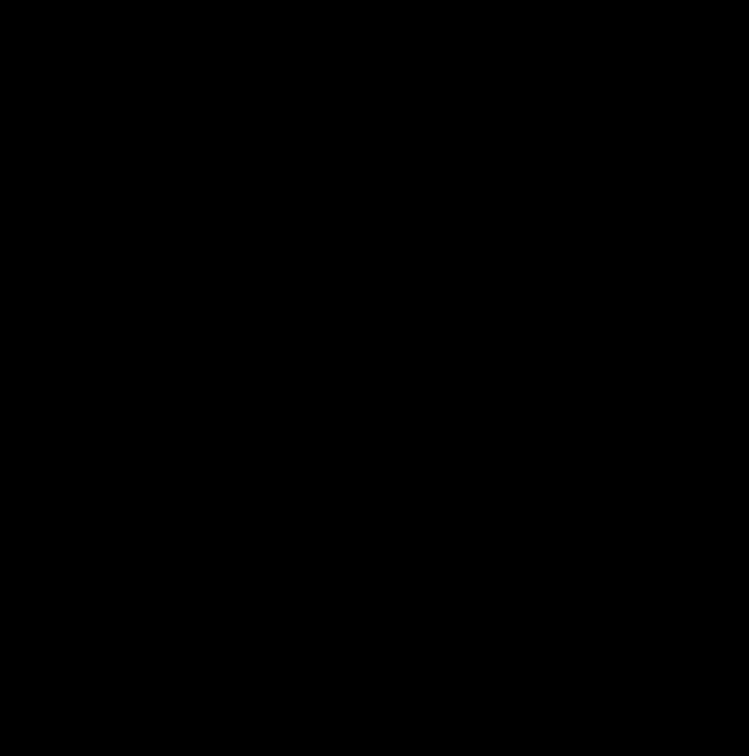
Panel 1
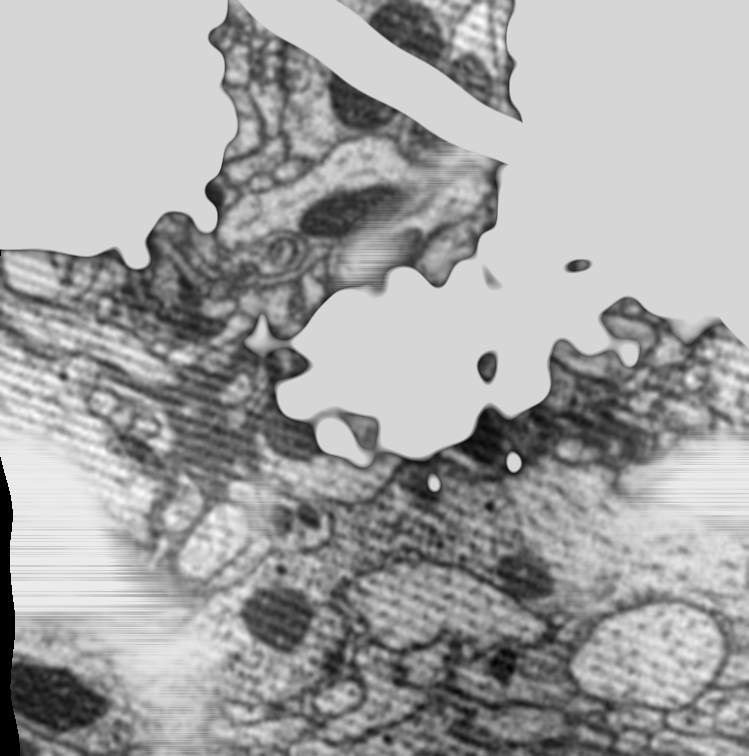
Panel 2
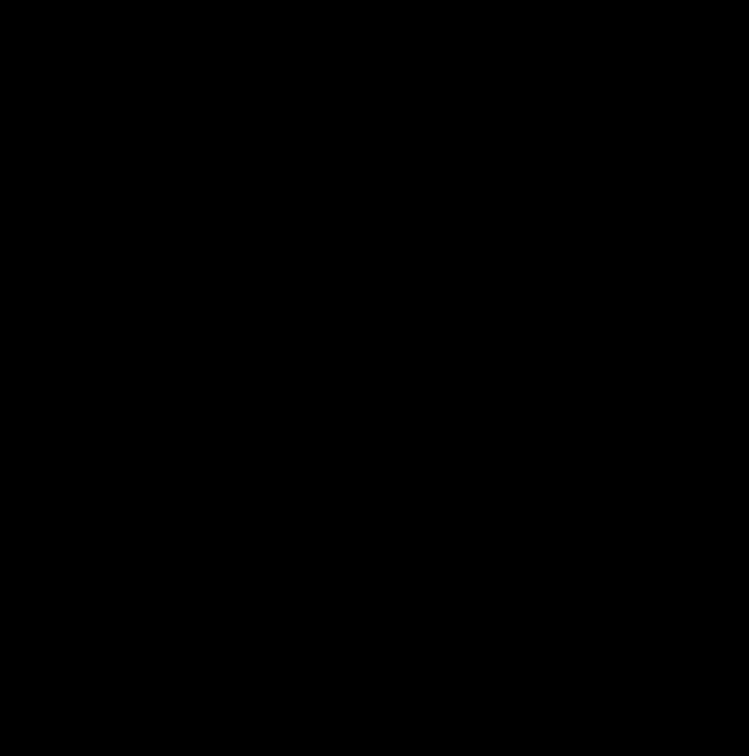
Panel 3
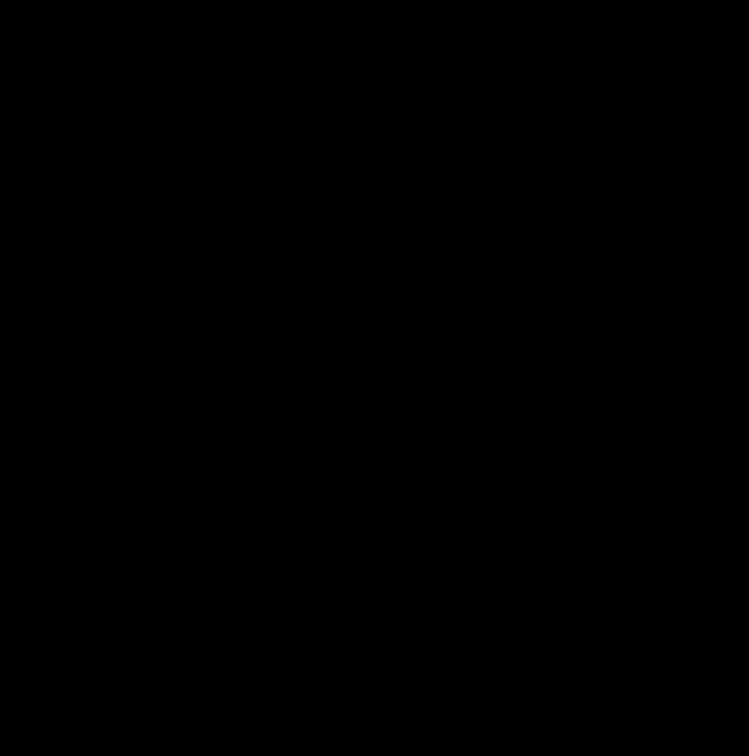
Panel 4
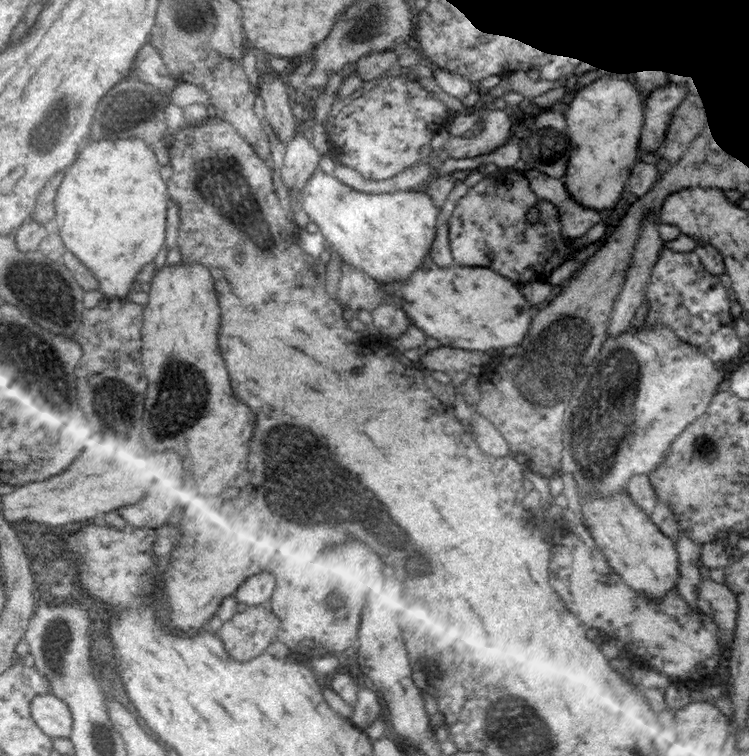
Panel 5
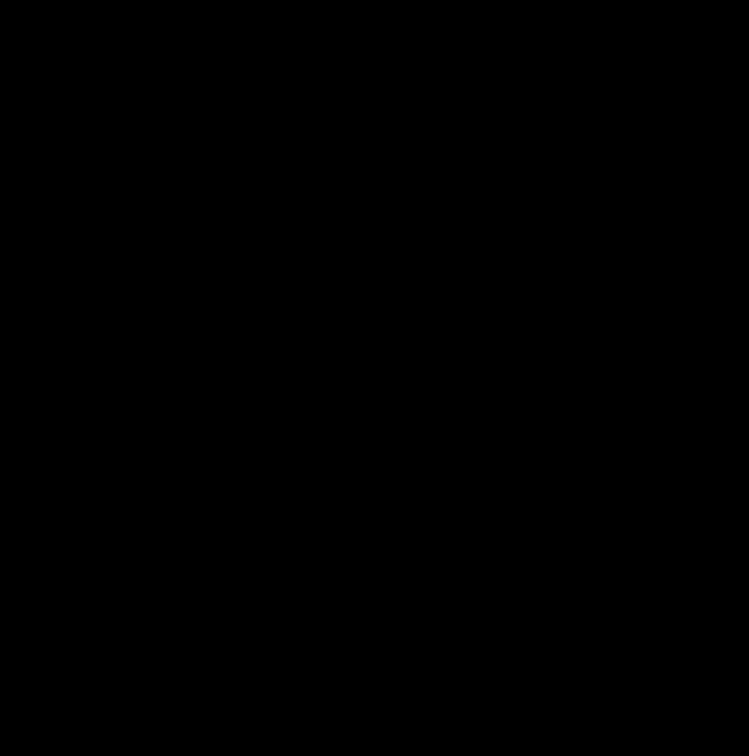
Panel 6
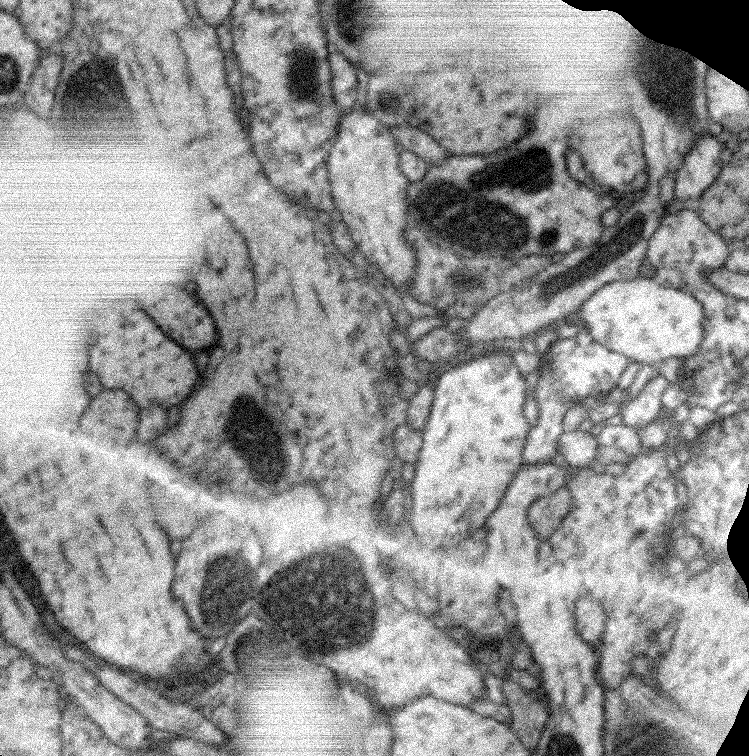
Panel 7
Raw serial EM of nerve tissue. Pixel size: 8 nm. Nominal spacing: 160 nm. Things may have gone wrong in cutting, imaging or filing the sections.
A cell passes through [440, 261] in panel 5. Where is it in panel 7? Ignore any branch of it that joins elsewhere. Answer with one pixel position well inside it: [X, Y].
[578, 449]

